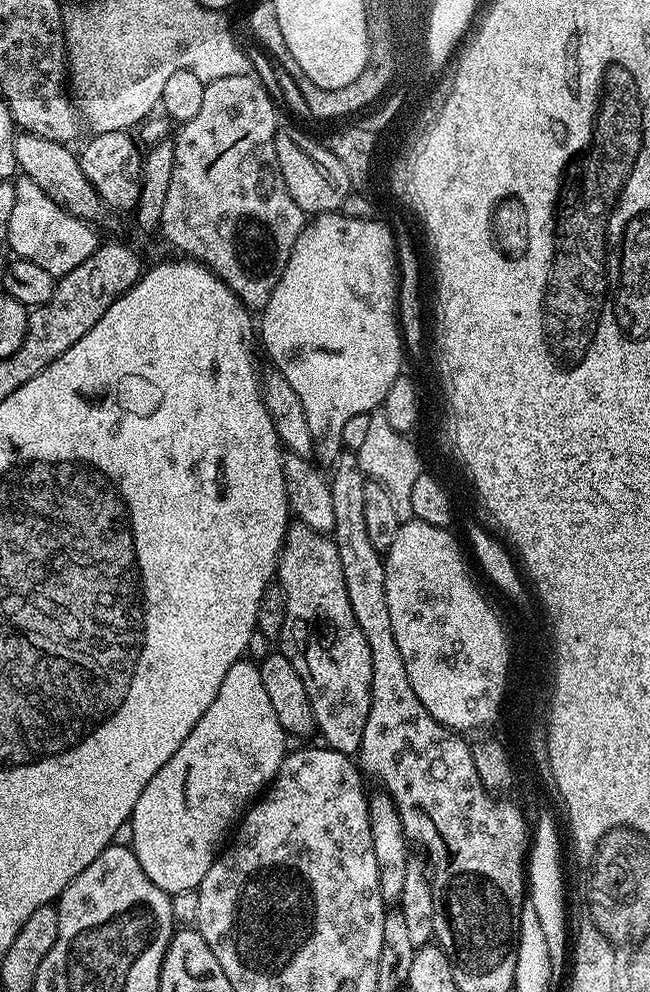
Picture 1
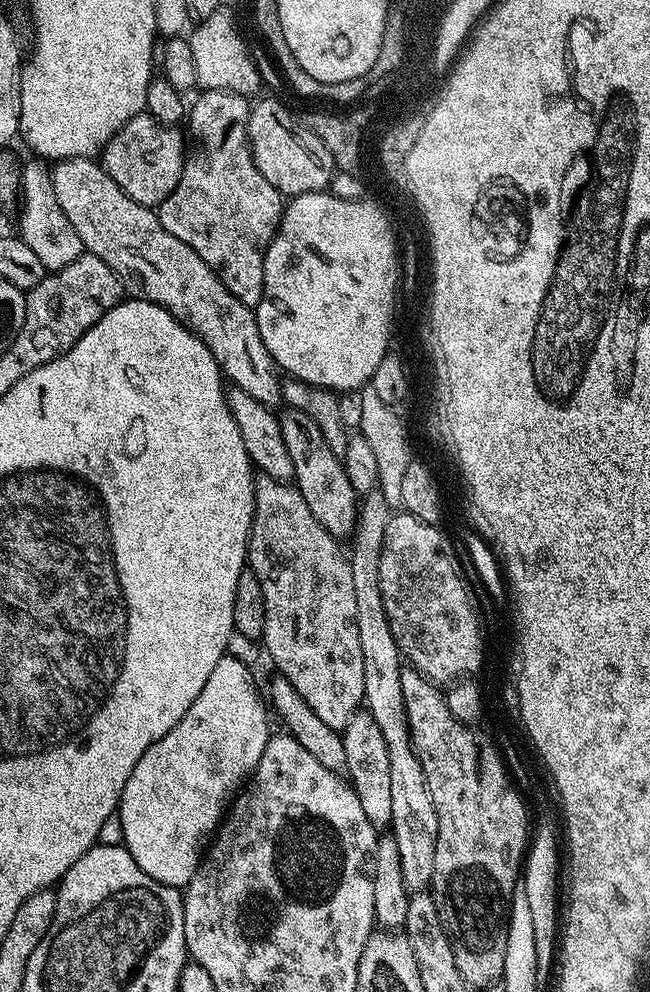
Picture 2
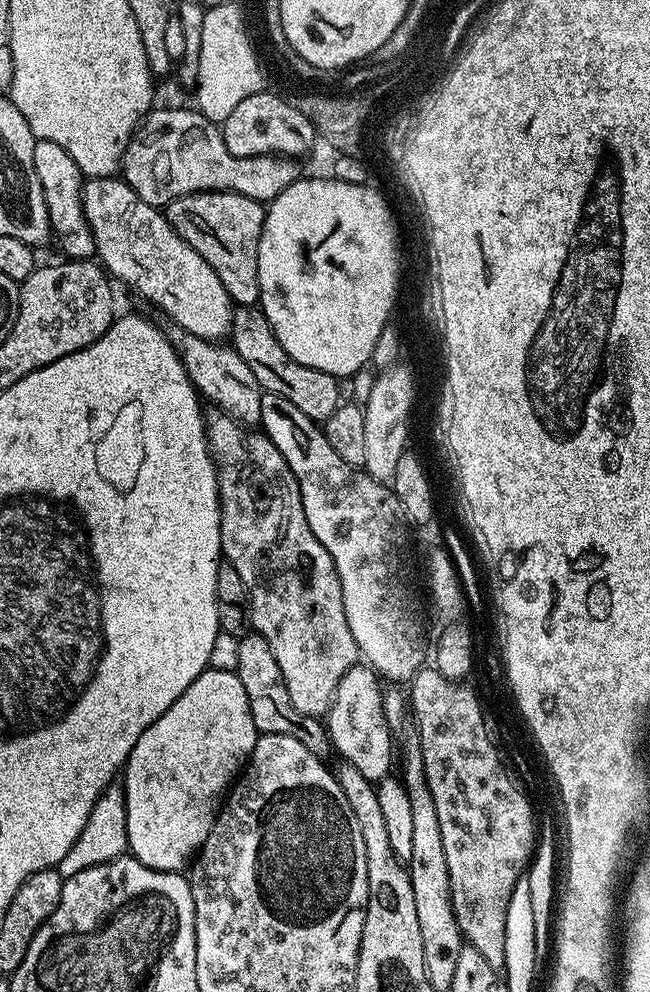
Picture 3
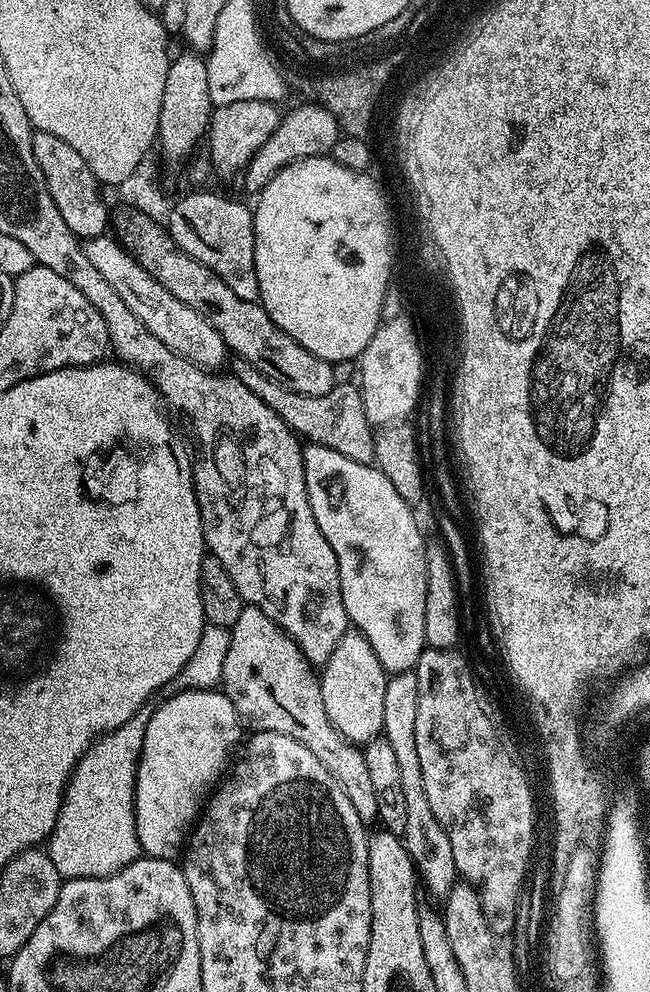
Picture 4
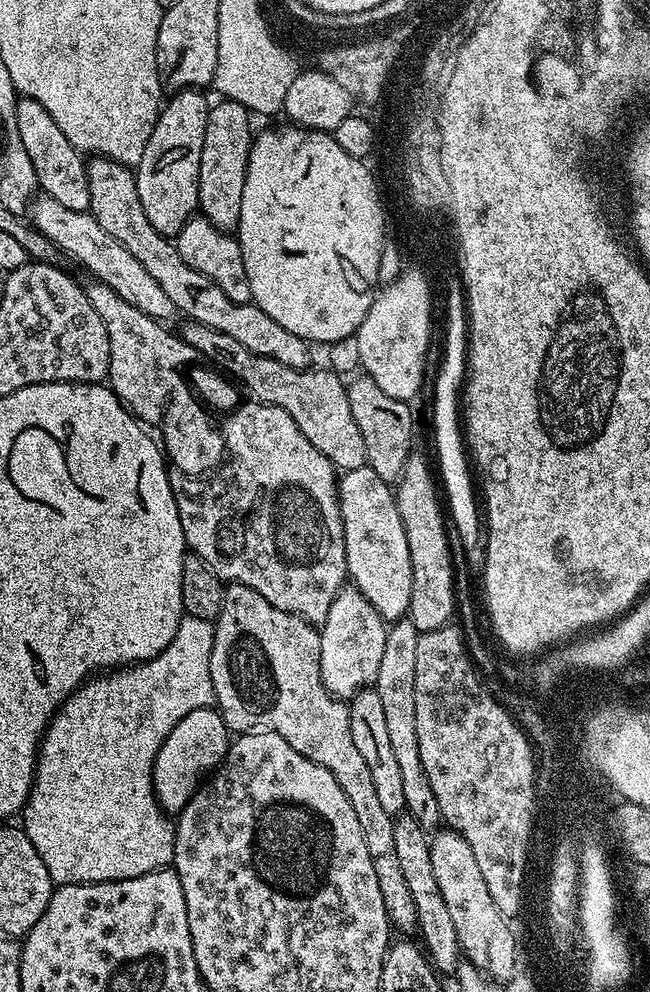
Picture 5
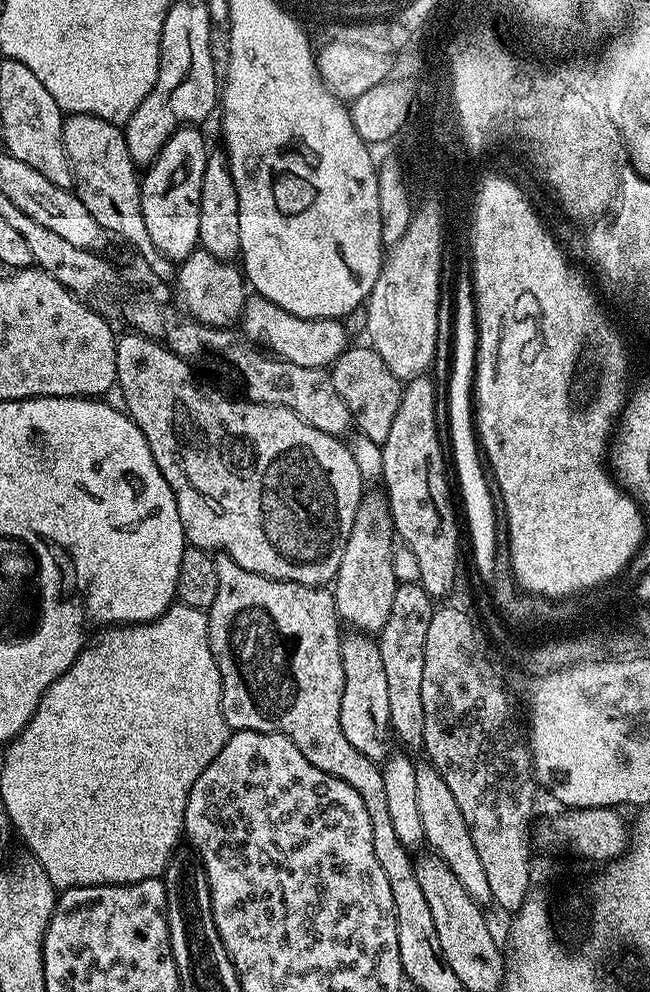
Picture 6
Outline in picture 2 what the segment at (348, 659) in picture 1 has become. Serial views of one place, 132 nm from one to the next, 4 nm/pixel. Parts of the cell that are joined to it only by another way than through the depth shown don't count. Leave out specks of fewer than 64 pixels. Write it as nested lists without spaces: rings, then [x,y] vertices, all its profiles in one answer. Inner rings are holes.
[[[261,475],[256,481],[256,513],[252,519],[252,530],[248,537],[248,558],[247,567],[258,578],[258,582],[262,586],[262,598],[266,602],[266,626],[262,637],[263,647],[266,649],[266,656],[276,663],[276,670],[290,682],[298,694],[302,694],[302,698],[306,698],[306,702],[310,706],[310,710],[314,710],[314,714],[318,714],[318,718],[322,718],[322,722],[326,722],[326,726],[330,726],[338,733],[343,733],[344,728],[352,721],[358,709],[364,702],[364,682],[363,682],[363,660],[362,647],[359,641],[358,622],[356,621],[355,612],[355,596],[353,575],[349,564],[349,557],[340,549],[341,541],[337,537],[331,536],[325,530],[318,518],[314,518],[314,514],[310,510],[310,506],[306,506],[306,502],[302,498],[302,494],[291,483],[281,482],[279,480],[271,480],[269,476]]]

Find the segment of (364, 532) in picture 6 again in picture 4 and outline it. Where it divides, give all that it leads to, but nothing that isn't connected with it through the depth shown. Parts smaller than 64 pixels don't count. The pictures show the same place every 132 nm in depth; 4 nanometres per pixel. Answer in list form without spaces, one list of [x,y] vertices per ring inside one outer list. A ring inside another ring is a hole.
[[[355,630],[345,632],[323,665],[318,679],[322,706],[326,706],[330,722],[349,744],[363,746],[383,733],[382,702],[386,699],[388,677],[389,673],[378,662],[378,654],[374,654],[374,646],[370,646],[365,636]]]

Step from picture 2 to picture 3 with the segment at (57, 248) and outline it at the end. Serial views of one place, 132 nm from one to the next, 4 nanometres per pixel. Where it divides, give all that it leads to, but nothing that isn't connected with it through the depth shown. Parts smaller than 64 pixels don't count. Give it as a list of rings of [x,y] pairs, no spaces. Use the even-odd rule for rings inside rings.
[[[37,140],[34,146],[34,170],[38,173],[38,182],[42,182],[42,194],[46,198],[48,227],[51,235],[56,236],[56,244],[65,252],[68,260],[91,260],[96,256],[94,234],[86,222],[82,206],[82,190],[85,177],[78,170],[78,162],[57,146],[54,142]]]

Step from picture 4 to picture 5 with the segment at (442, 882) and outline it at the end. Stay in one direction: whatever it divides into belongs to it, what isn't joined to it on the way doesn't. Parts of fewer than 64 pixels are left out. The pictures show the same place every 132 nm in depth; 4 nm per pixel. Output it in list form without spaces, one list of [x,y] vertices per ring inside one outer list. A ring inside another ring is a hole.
[[[407,618],[389,625],[386,650],[382,652],[374,691],[378,694],[378,702],[382,702],[390,746],[402,773],[407,815],[413,816],[425,830],[436,830],[442,824],[438,798],[434,798],[434,790],[430,790],[430,778],[426,778],[426,770],[422,770],[422,754],[418,754],[418,725],[414,719],[415,647],[418,636],[415,624]]]

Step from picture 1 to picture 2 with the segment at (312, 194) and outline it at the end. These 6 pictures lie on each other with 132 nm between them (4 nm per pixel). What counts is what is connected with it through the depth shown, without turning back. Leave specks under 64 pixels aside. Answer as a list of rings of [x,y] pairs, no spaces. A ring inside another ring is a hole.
[[[260,100],[251,105],[248,113],[248,141],[252,143],[252,157],[262,170],[262,176],[281,196],[291,198],[325,191],[331,185],[334,163],[329,150],[311,132],[304,129],[297,117],[276,100]]]

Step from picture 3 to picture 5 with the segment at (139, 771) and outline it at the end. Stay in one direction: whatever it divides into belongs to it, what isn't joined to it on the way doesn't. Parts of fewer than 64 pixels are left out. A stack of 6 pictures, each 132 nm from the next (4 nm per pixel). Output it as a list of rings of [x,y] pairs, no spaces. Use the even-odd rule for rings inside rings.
[[[215,707],[194,710],[174,726],[156,755],[152,767],[152,785],[160,807],[168,814],[179,814],[202,783],[202,778],[215,773],[228,755],[230,733],[224,717]]]

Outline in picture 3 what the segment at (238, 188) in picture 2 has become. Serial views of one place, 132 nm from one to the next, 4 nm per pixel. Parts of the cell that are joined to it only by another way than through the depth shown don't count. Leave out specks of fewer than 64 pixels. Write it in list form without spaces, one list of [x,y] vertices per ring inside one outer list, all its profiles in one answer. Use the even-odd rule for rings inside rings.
[[[196,192],[192,196],[171,200],[166,206],[170,226],[191,248],[202,254],[206,266],[210,266],[210,270],[214,270],[214,274],[222,278],[222,286],[226,286],[230,298],[240,306],[256,306],[260,303],[258,242],[262,238],[265,211],[265,205],[261,201],[246,198],[237,192]]]

